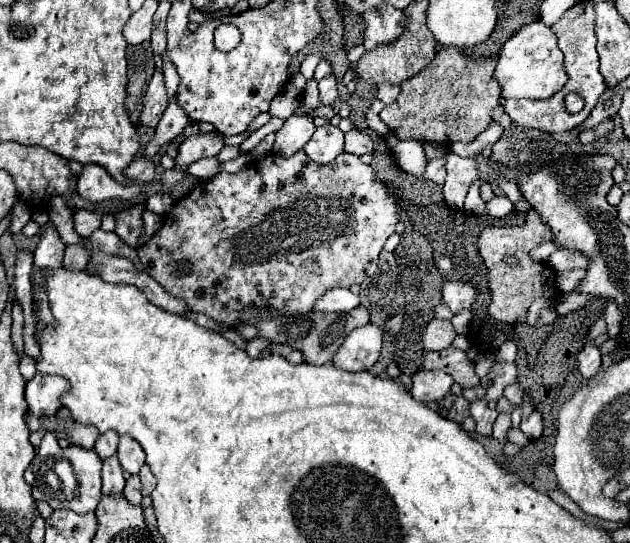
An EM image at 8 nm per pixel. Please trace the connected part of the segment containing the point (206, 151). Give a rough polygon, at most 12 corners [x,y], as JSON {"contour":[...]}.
{"contour":[[217,131],[195,133],[181,143],[175,169],[215,157],[223,145]]}

